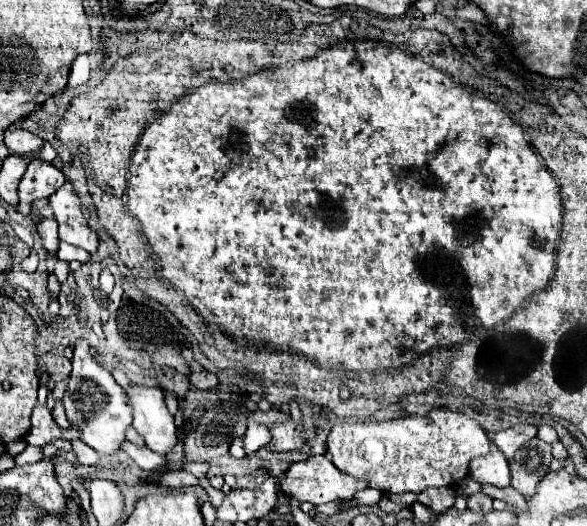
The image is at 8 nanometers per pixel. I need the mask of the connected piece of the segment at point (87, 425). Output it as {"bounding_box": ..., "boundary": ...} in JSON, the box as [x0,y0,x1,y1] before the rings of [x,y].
{"bounding_box":[63,340,131,454],"boundary":[[[77,340],[73,348],[73,370],[69,376],[67,392],[63,398],[63,406],[71,426],[79,428],[81,440],[101,454],[113,454],[119,450],[125,440],[125,428],[131,424],[131,410],[127,404],[127,396],[119,394],[119,384],[111,376],[107,368],[97,364],[89,352],[87,340]]]}

